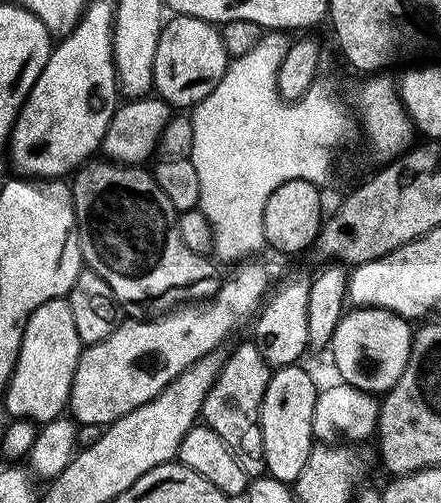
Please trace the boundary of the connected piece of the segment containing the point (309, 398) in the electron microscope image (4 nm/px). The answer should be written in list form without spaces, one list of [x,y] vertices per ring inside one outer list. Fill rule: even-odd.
[[[297,364],[274,370],[269,379],[269,387],[265,387],[259,412],[263,458],[268,476],[287,484],[292,484],[301,473],[315,443],[313,419],[317,386],[303,368],[302,364]]]

